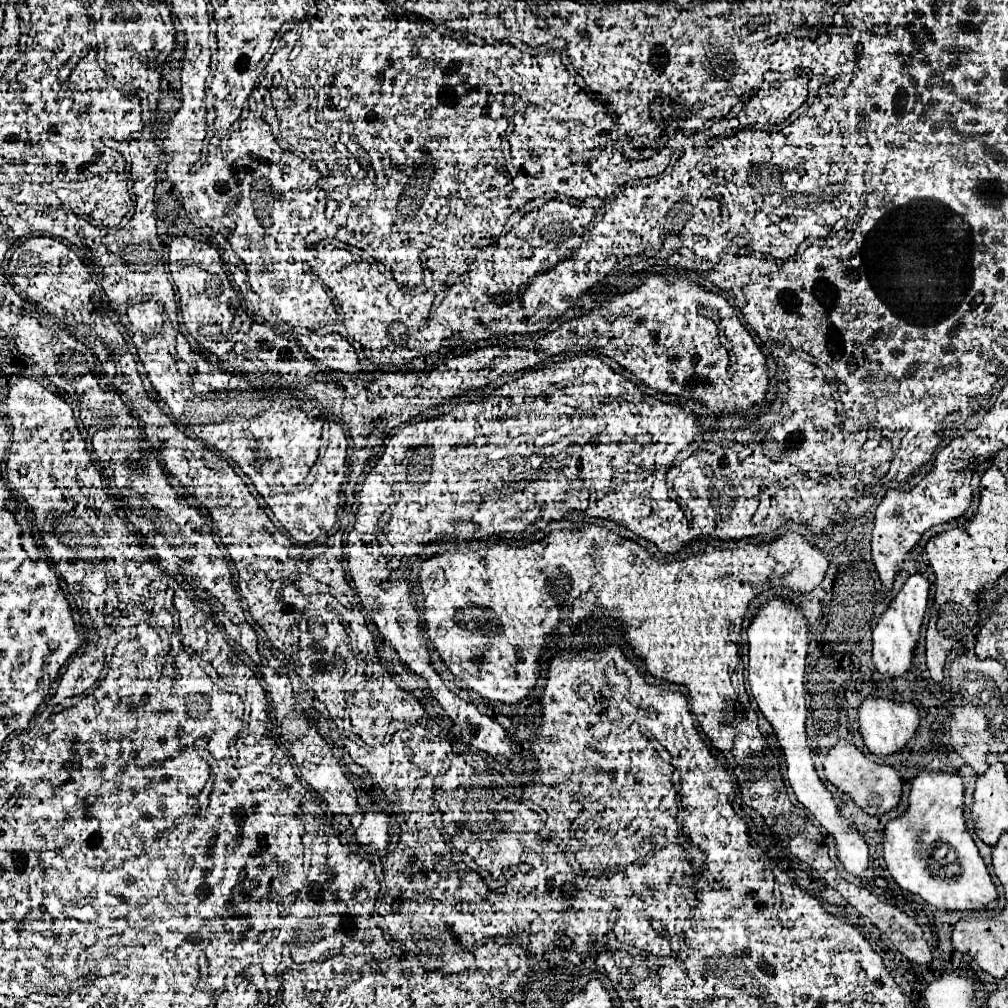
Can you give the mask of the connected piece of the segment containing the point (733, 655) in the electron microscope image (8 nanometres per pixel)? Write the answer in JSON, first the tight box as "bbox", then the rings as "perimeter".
{"bbox":[418,522,826,828],"perimeter":[[[572,522],[570,528],[550,532],[532,542],[488,542],[476,552],[444,552],[424,558],[418,586],[424,598],[422,624],[442,662],[480,696],[504,704],[518,704],[530,696],[540,672],[538,656],[546,644],[546,634],[568,636],[570,624],[578,624],[582,618],[604,618],[608,612],[612,620],[626,626],[628,644],[632,644],[636,654],[646,660],[646,670],[652,676],[682,684],[690,690],[690,698],[694,700],[692,712],[704,734],[726,754],[728,764],[738,768],[734,770],[734,776],[744,804],[758,810],[768,826],[780,828],[778,812],[800,810],[800,814],[804,814],[804,808],[794,808],[790,804],[792,800],[780,774],[779,758],[774,756],[766,738],[760,734],[756,712],[750,708],[742,676],[740,626],[750,598],[760,590],[786,586],[792,592],[810,592],[822,582],[826,570],[826,550],[794,532],[778,536],[772,542],[746,542],[742,548],[716,548],[708,542],[698,554],[684,560],[658,562],[658,558],[646,552],[636,540],[622,538],[596,524]]]}

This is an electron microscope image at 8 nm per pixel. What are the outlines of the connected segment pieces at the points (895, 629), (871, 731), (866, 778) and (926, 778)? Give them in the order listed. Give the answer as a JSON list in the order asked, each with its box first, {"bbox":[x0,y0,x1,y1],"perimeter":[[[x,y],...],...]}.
[{"bbox":[872,574,930,676],"perimeter":[[[922,574],[908,576],[906,584],[900,588],[896,598],[890,602],[890,606],[880,616],[874,632],[872,632],[872,646],[874,646],[874,664],[880,674],[884,676],[902,676],[910,664],[912,664],[912,650],[920,636],[920,626],[926,614],[930,584]]]},{"bbox":[858,698,918,756],"perimeter":[[[866,698],[858,706],[858,722],[860,722],[860,734],[870,748],[870,752],[878,756],[888,756],[900,748],[906,746],[906,742],[914,736],[918,728],[918,710],[912,702],[892,702],[886,698]]]},{"bbox":[824,738,902,814],"perimeter":[[[844,738],[838,740],[836,746],[830,748],[828,754],[824,756],[824,776],[838,790],[850,794],[852,800],[868,814],[884,814],[900,802],[902,780],[900,780],[898,772],[892,766],[876,764],[864,752],[860,752],[852,742],[848,742]]]},{"bbox":[882,768,996,910],"perimeter":[[[918,768],[916,776],[910,780],[910,794],[908,794],[908,808],[902,816],[890,820],[884,828],[882,838],[884,860],[888,872],[898,882],[900,888],[918,894],[928,904],[942,908],[942,910],[986,910],[996,904],[996,888],[988,874],[988,868],[978,854],[974,840],[966,830],[964,820],[964,784],[960,776],[950,772],[930,772]]]}]

